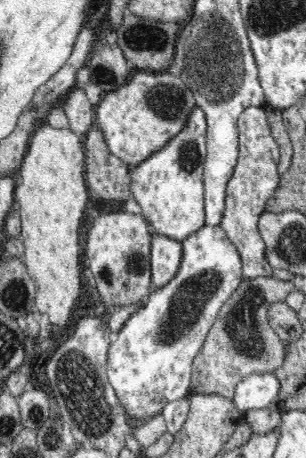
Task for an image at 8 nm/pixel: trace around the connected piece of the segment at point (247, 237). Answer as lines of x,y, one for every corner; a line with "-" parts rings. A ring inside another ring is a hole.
249,107
241,112
238,118
239,158
225,190
225,212
221,218
221,229
227,233
237,251
240,252
244,279
273,277
273,266
266,258
266,246
262,240
257,222
265,212
267,200
275,194
279,186
279,145
271,135
271,127
263,107

